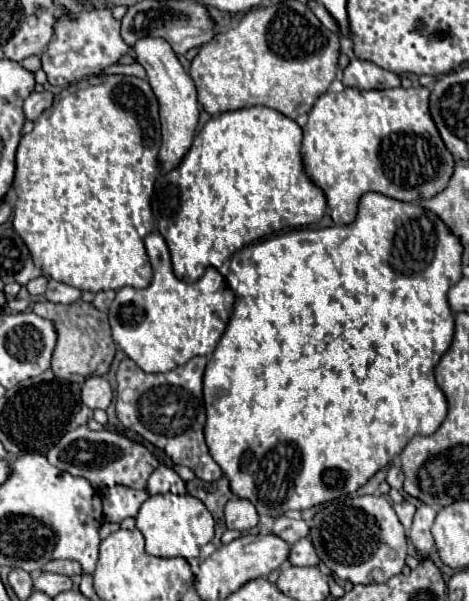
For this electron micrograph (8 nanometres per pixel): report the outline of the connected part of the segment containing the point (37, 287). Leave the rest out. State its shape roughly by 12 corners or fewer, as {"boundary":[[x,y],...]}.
{"boundary":[[48,277],[32,279],[26,285],[30,295],[42,297],[48,285]]}

